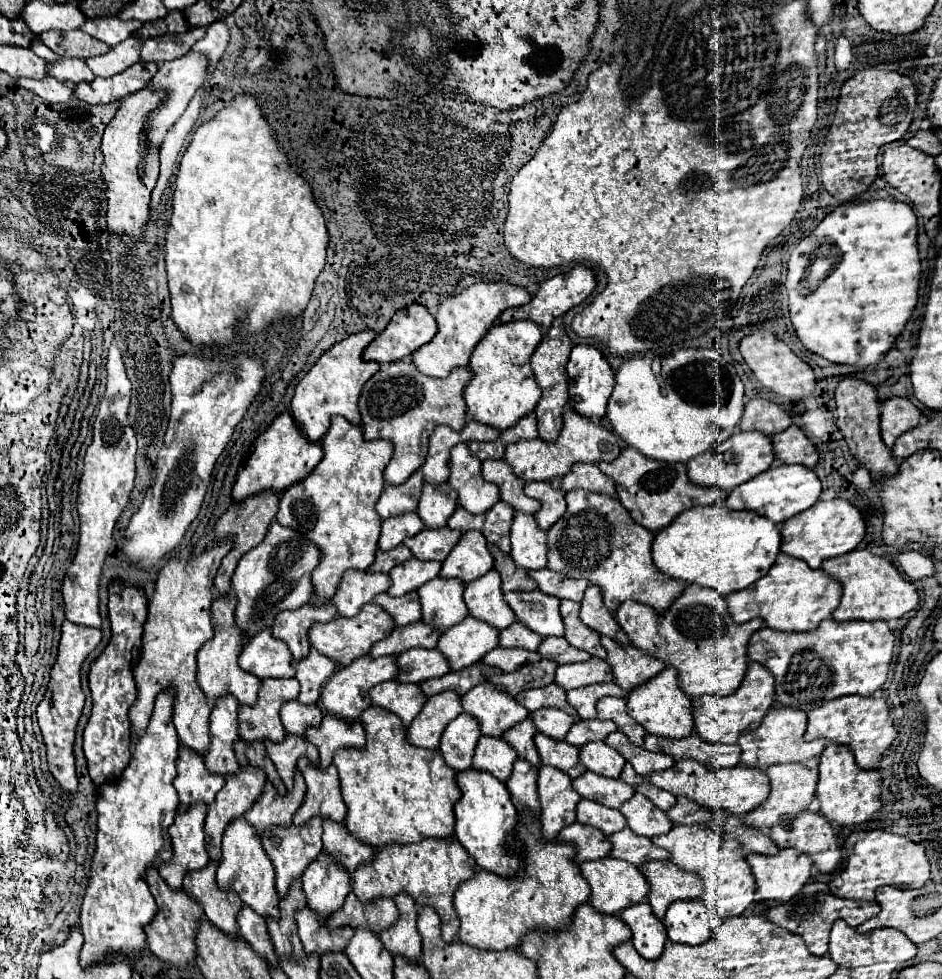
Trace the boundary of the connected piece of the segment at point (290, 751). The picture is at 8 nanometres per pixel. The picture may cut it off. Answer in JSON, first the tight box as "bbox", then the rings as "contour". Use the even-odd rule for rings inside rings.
{"bbox":[265,735,319,791],"contour":[[[287,735],[283,743],[271,743],[265,745],[267,747],[267,755],[269,759],[275,763],[287,791],[293,789],[293,777],[297,773],[297,761],[301,757],[309,759],[311,765],[319,765],[319,753],[317,749],[313,749],[313,745],[307,739],[295,737],[295,735]]]}

